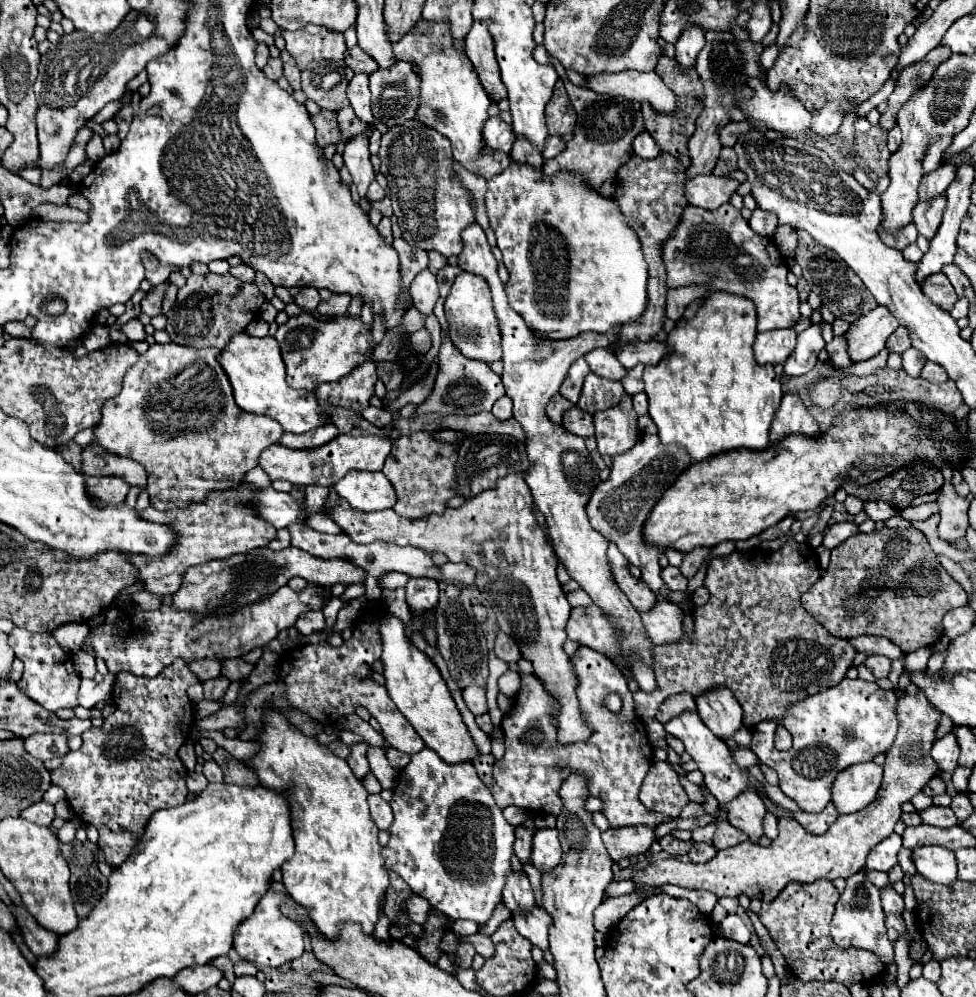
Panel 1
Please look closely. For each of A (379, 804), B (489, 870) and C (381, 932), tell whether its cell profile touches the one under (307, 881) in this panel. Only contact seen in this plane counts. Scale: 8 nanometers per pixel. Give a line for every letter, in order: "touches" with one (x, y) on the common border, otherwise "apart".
A: touches (370, 813)
B: touches (383, 858)
C: touches (376, 922)

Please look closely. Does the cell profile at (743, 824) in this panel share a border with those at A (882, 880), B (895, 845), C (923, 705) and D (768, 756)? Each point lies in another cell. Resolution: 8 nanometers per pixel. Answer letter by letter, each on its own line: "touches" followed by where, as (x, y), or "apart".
A: apart
B: apart
C: touches (753, 841)
D: apart

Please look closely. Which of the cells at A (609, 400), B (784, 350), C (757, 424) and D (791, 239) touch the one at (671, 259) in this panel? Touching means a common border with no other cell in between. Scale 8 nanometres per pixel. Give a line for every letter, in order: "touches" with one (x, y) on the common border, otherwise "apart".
A: apart
B: touches (775, 329)
C: touches (731, 294)
D: touches (779, 249)

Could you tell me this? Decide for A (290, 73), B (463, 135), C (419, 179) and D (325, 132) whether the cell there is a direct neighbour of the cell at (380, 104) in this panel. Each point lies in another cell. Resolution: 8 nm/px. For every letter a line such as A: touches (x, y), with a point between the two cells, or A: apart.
A: apart
B: touches (420, 81)
C: touches (403, 123)
D: apart

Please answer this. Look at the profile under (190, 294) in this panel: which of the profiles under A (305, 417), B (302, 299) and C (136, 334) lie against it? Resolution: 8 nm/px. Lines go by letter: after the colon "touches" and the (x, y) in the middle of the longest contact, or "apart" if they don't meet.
A: touches (231, 338)
B: apart
C: apart

